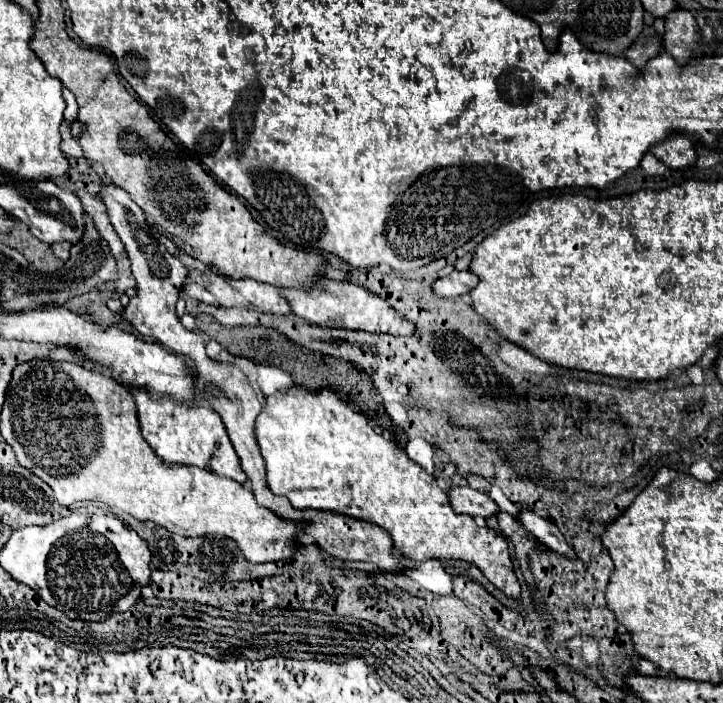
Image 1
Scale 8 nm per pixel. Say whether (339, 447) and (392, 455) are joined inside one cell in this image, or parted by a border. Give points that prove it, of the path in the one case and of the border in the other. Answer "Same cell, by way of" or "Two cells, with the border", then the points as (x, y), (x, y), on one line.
Same cell, by way of (365, 451)

